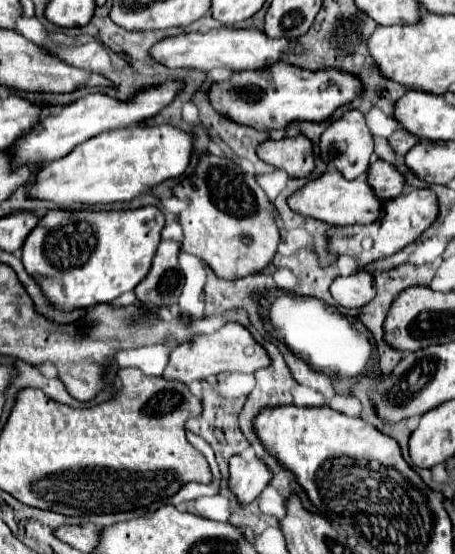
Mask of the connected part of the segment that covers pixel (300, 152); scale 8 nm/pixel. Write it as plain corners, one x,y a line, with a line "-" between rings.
303,134
295,138
267,140
257,148
257,154
267,164
285,170
289,178
307,178
315,170
311,140

